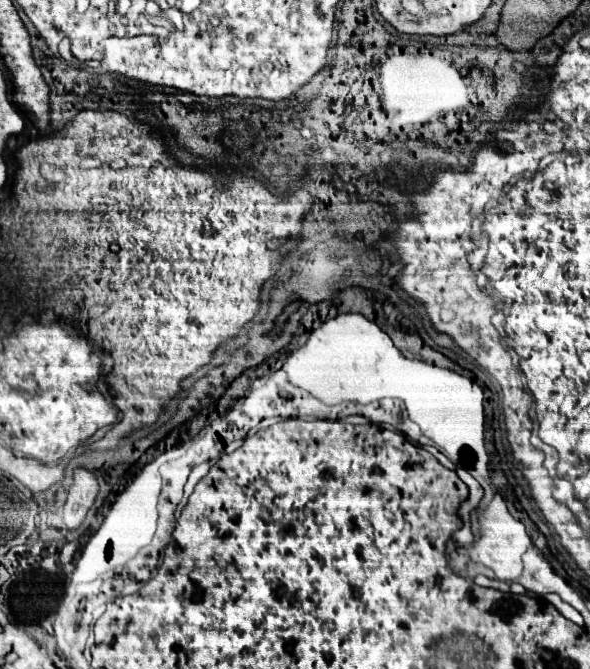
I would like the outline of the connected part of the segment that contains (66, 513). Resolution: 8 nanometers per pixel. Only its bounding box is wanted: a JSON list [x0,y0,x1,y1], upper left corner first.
[63,467,99,531]

